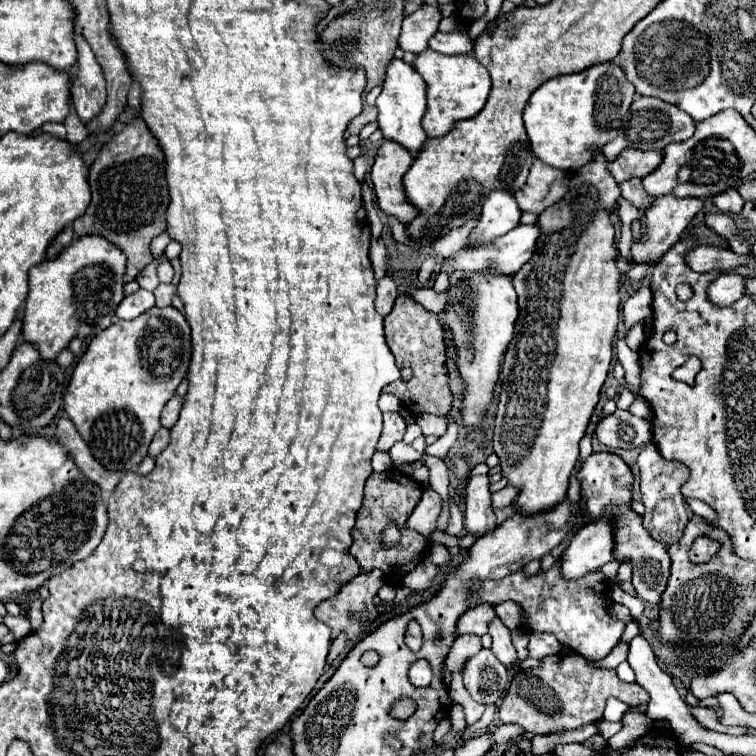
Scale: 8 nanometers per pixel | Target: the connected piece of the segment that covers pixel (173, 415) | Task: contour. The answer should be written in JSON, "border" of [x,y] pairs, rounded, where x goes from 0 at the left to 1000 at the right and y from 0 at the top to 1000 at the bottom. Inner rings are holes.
{"border":[[[239,524],[226,526],[226,529],[218,534],[218,540],[216,540],[213,561],[216,561],[216,563],[221,563],[221,566],[229,566],[229,561],[231,561],[231,558],[234,558],[234,553],[237,553],[239,537],[242,537],[242,526],[239,526]]]}

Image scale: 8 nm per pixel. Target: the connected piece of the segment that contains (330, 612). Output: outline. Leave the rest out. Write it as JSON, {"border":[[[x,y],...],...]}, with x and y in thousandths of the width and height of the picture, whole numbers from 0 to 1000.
{"border":[[[493,754],[493,757],[478,757],[475,762],[470,762],[462,772],[456,772],[448,786],[443,786],[440,791],[425,796],[417,807],[417,815],[422,820],[427,820],[430,825],[435,825],[440,831],[440,844],[448,836],[456,836],[459,844],[467,844],[478,836],[483,836],[483,831],[499,817],[499,804],[493,802],[493,791],[499,786],[499,780],[509,772],[507,757],[504,754]]]}

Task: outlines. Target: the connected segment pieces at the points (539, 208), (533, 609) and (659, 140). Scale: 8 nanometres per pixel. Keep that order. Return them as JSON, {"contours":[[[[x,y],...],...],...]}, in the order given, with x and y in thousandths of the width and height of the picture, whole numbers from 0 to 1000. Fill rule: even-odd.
{"contours":[[[[708,209],[694,246],[681,254],[687,275],[713,283],[731,272],[737,265],[742,265],[742,259],[747,259],[747,254],[753,254],[753,233],[753,228],[731,222]]],[[[734,746],[729,754],[713,757],[705,765],[694,765],[692,757],[681,757],[663,767],[639,767],[634,788],[649,802],[668,794],[689,799],[692,831],[697,836],[729,836],[745,854],[761,860],[771,870],[792,873],[819,852],[827,831],[824,823],[808,820],[803,812],[803,804],[808,802],[806,783],[808,775],[798,767],[795,754],[763,767],[745,767]]],[[[845,127],[840,130],[835,146],[827,151],[824,172],[819,175],[819,180],[798,196],[798,206],[803,209],[803,214],[811,214],[816,204],[829,193],[845,196],[845,198],[877,198],[888,188],[903,188],[914,183],[917,175],[919,175],[919,159],[909,148],[903,148],[896,140],[880,138],[877,132]]]]}

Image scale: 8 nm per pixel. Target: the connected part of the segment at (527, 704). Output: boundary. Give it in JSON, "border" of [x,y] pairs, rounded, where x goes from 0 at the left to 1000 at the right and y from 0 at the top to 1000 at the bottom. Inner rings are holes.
{"border":[[[729,865],[716,873],[716,881],[687,886],[665,931],[660,937],[660,947],[665,958],[687,958],[694,971],[745,971],[750,966],[766,963],[779,955],[792,955],[798,950],[800,926],[806,921],[819,923],[835,937],[858,929],[858,915],[853,915],[840,902],[829,905],[819,899],[813,886],[798,886],[779,881],[769,868],[745,868]]]}

